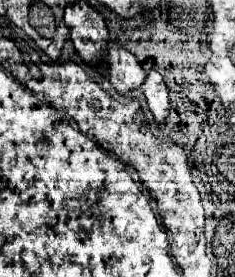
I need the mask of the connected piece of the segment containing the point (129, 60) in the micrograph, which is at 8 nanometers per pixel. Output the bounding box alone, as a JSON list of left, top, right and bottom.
[108,44,146,94]

